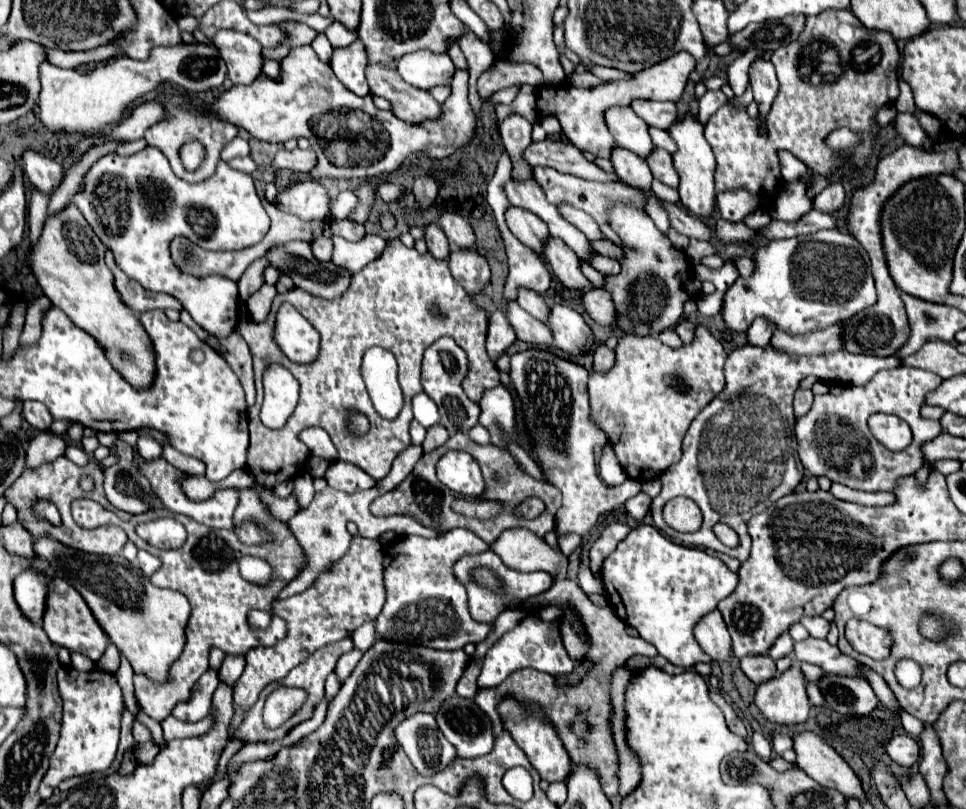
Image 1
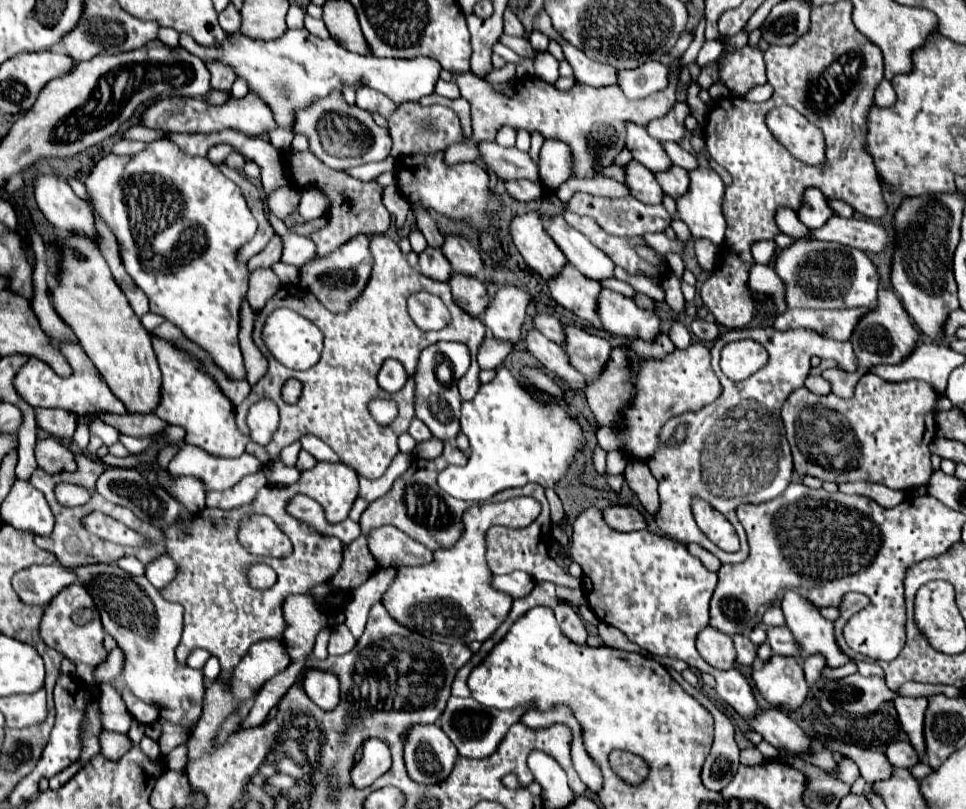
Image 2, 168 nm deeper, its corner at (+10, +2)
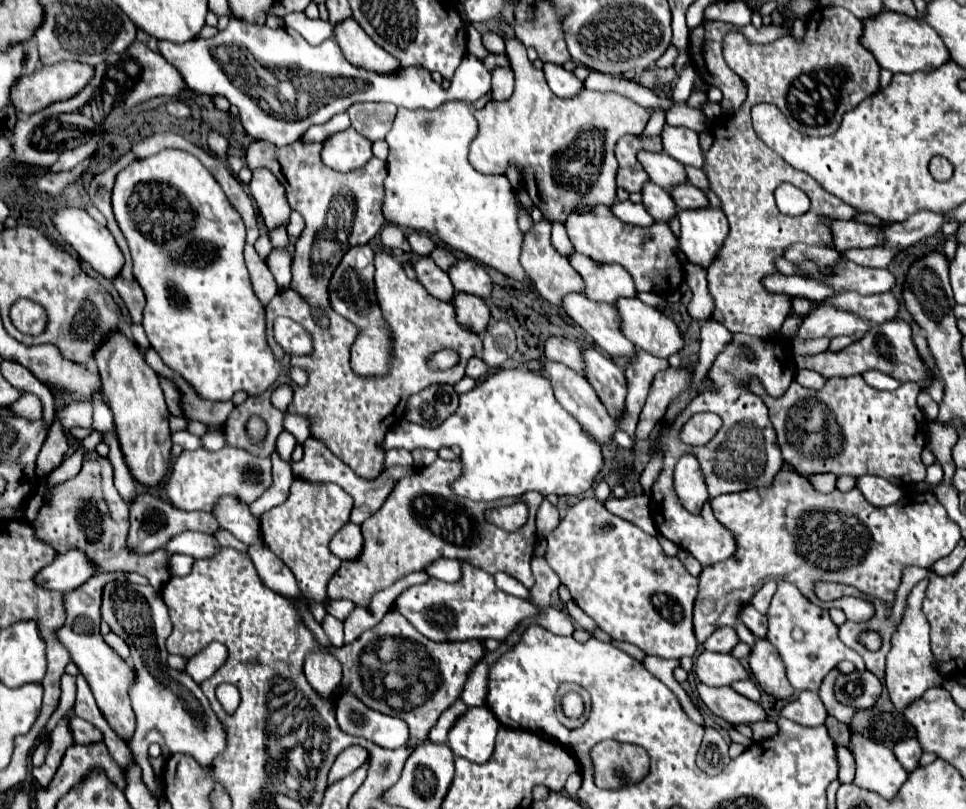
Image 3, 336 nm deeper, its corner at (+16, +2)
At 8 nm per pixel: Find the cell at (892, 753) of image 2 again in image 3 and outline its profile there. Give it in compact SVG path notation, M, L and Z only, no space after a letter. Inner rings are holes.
M908 738L908 740L902 740L894 746L894 754L896 754L898 762L904 766L904 770L912 772L918 768L918 762L922 756L922 746L916 738Z

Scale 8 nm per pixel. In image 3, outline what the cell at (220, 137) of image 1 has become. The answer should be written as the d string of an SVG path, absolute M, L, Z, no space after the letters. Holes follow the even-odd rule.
M266 168L256 170L252 174L248 190L264 218L268 232L272 232L278 226L288 226L292 208L286 200L284 186L276 180L276 176L270 170L266 170Z

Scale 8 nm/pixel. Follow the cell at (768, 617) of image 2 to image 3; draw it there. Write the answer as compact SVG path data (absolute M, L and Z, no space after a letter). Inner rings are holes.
M772 580L772 582L766 582L754 596L752 596L752 606L760 612L760 614L766 614L766 610L768 610L768 602L772 600L772 594L774 594L774 590L776 590L776 582Z

